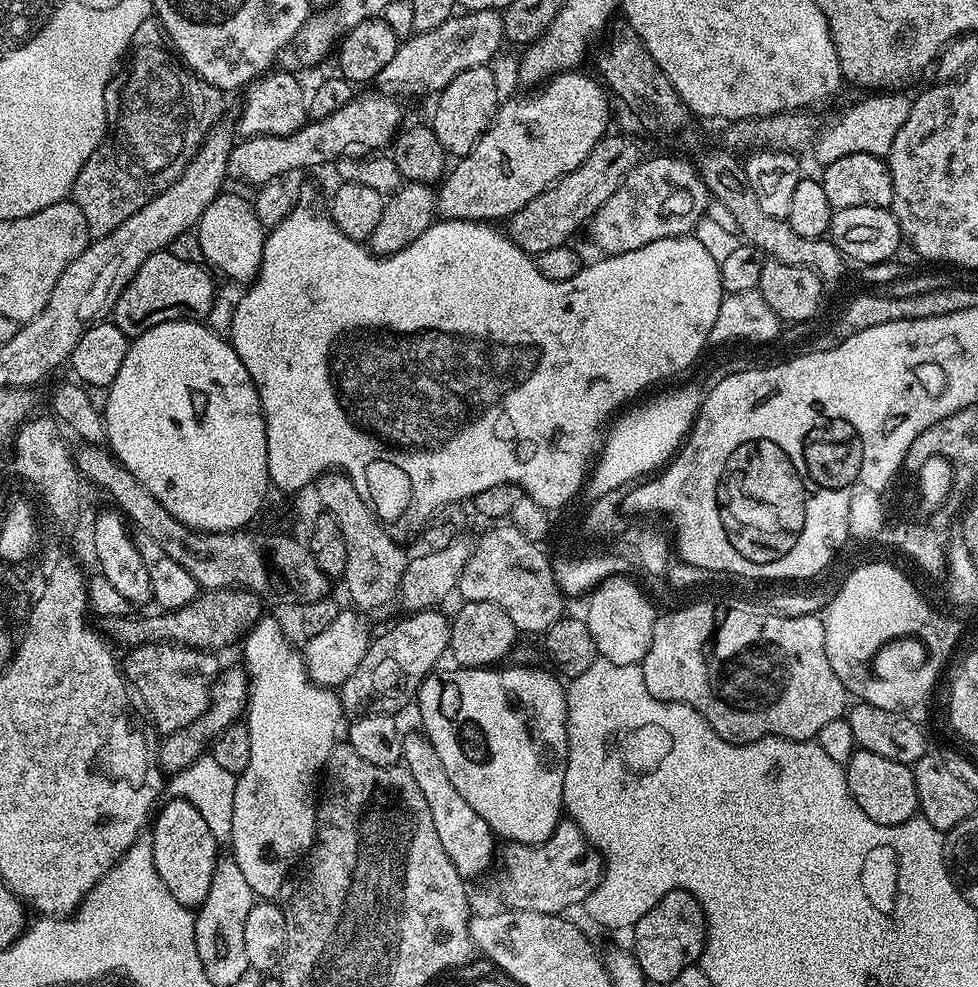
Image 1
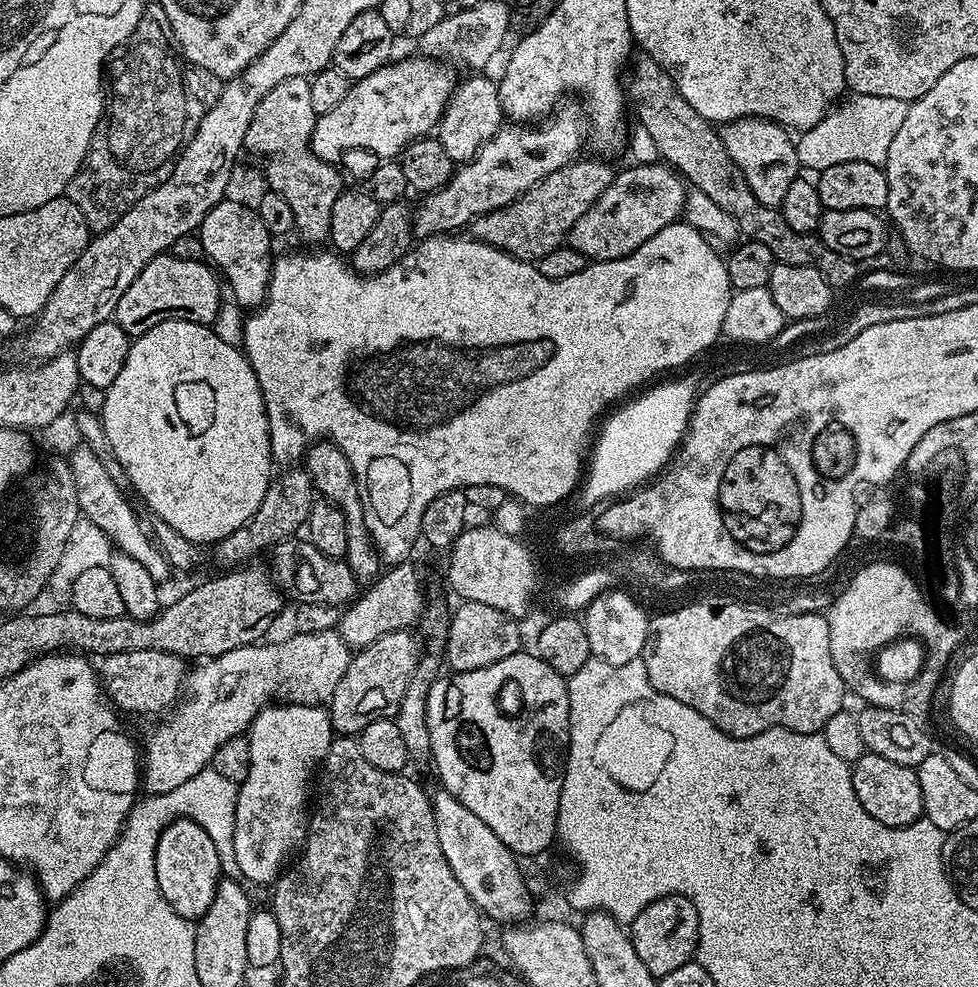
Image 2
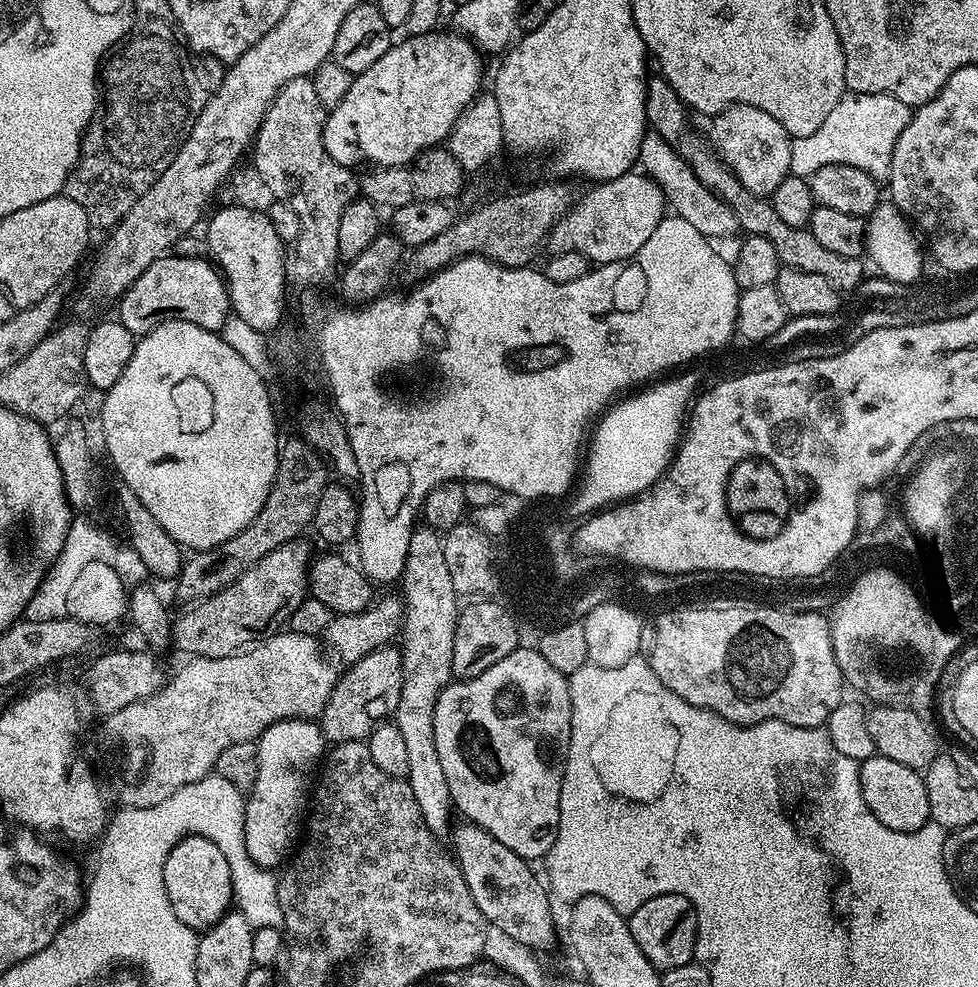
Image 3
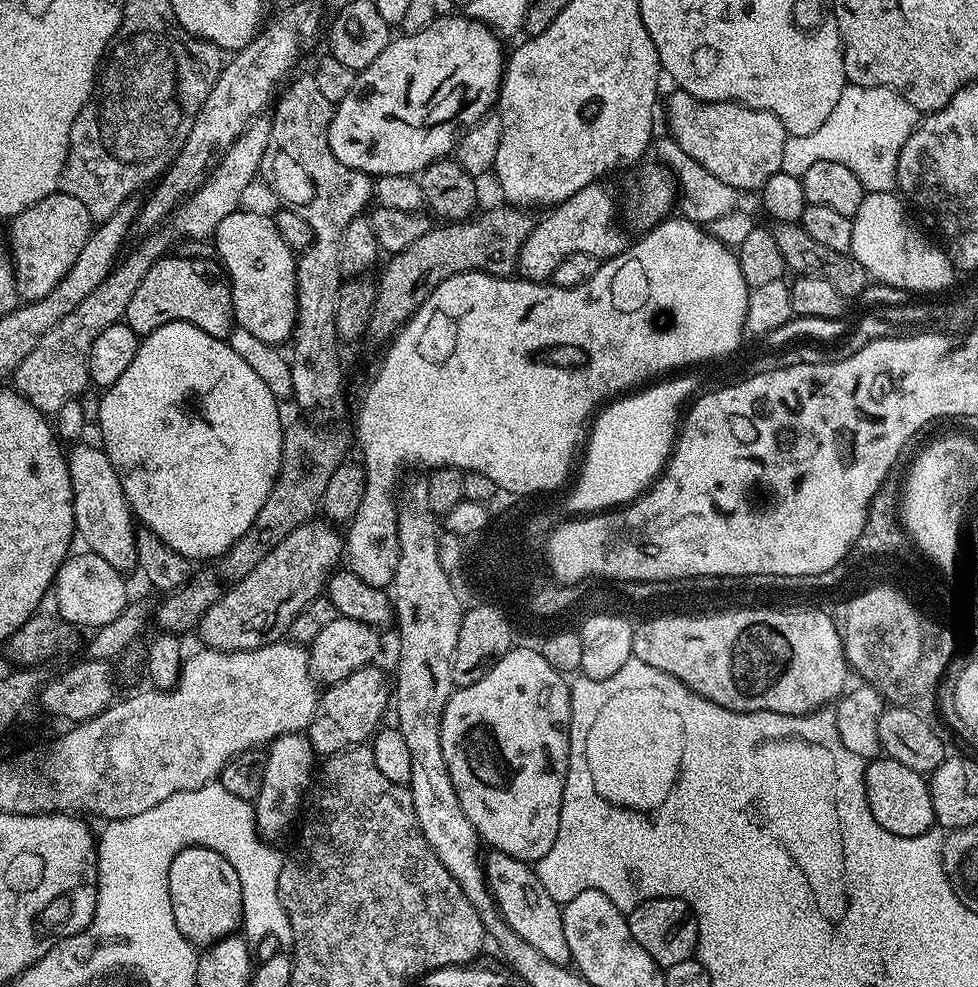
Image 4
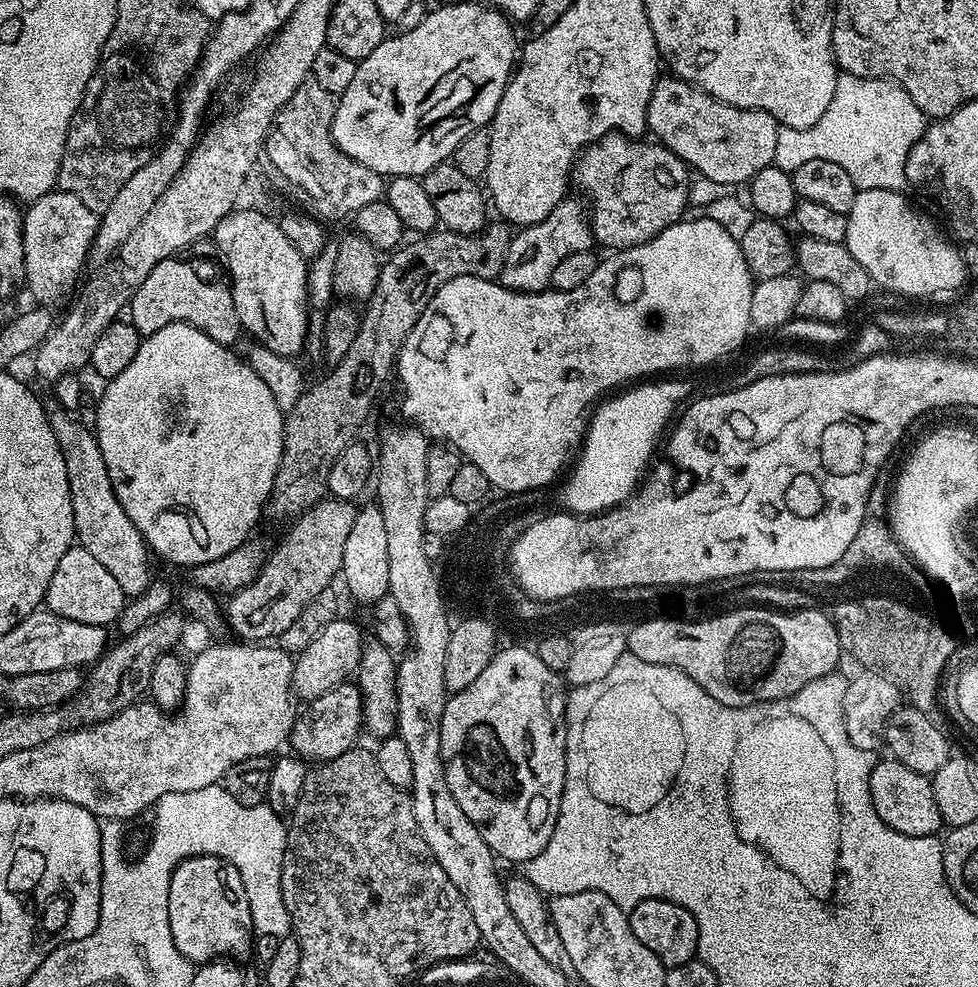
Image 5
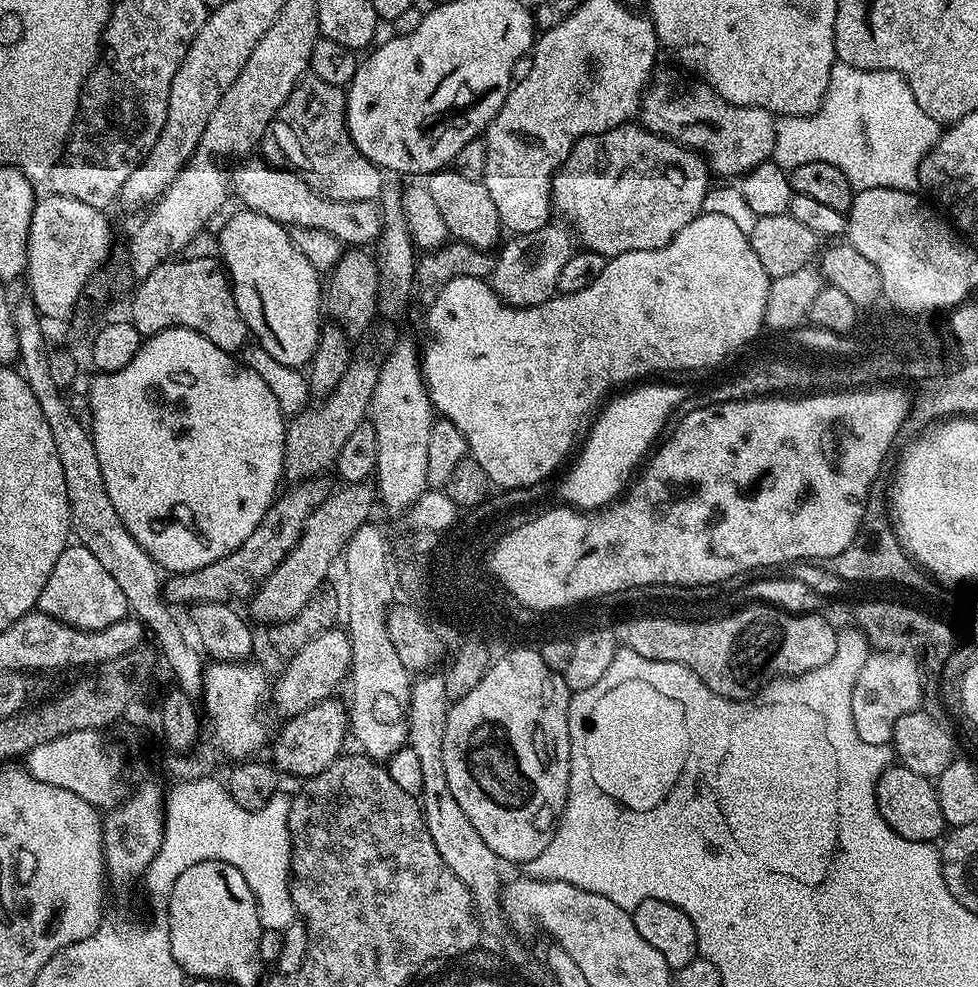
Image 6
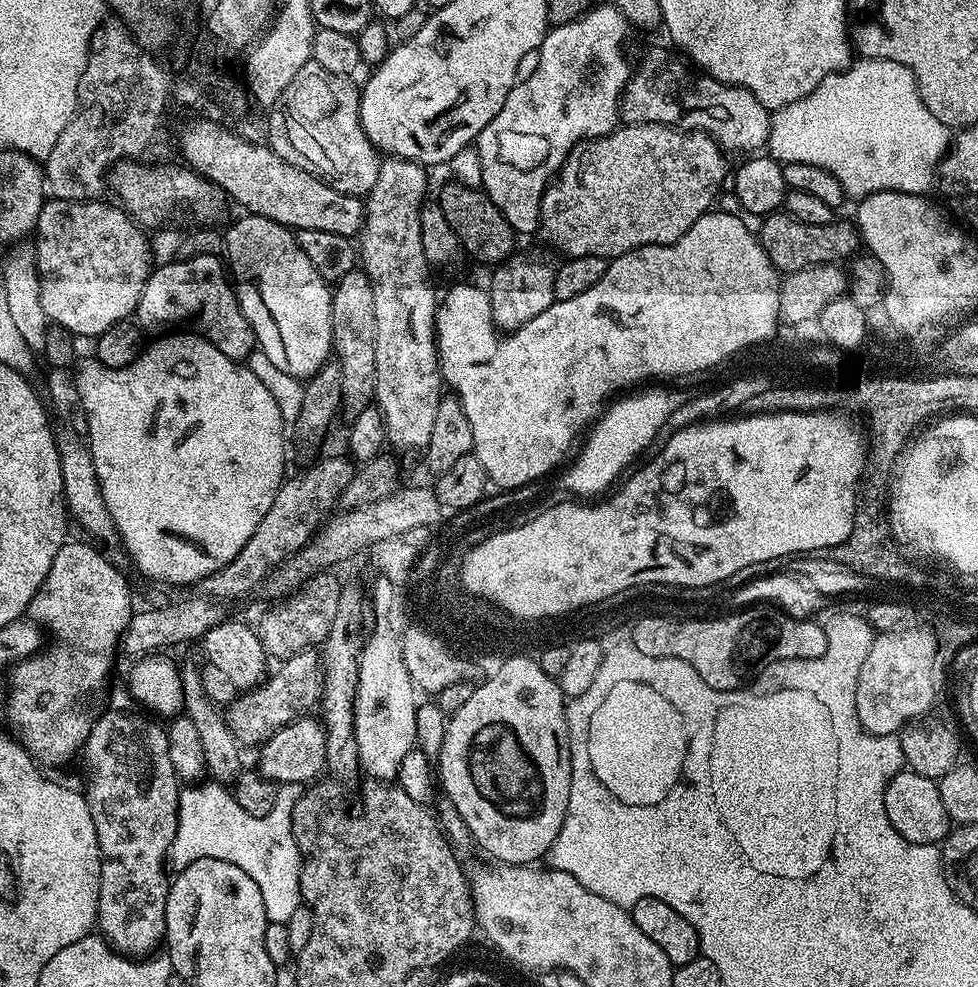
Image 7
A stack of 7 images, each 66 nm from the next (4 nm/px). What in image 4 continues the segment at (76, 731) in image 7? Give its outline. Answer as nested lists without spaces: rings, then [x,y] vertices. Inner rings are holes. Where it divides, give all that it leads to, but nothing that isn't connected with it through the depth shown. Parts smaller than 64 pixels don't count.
[[[83,550],[77,554],[69,555],[68,559],[58,570],[54,595],[57,600],[57,610],[67,624],[77,629],[95,630],[106,626],[127,606],[127,586],[121,569],[110,566],[106,558],[99,556],[97,552]]]

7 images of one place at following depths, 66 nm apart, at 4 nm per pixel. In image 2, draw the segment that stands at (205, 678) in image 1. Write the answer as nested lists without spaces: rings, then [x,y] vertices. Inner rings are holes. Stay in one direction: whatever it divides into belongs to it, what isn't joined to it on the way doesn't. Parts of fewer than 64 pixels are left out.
[[[130,650],[126,654],[103,657],[101,664],[104,665],[99,665],[98,675],[102,687],[109,701],[121,713],[164,711],[167,713],[181,699],[182,689],[186,684],[185,657],[162,650]]]

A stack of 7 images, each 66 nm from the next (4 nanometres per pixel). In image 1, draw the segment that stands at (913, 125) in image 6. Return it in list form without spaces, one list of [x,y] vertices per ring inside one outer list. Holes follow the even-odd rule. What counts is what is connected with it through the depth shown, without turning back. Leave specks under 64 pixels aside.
[[[870,94],[866,100],[860,100],[853,108],[848,108],[828,129],[819,133],[814,145],[814,153],[821,165],[846,158],[846,154],[874,154],[887,157],[894,142],[894,134],[902,130],[902,122],[912,109],[912,100],[896,94]]]

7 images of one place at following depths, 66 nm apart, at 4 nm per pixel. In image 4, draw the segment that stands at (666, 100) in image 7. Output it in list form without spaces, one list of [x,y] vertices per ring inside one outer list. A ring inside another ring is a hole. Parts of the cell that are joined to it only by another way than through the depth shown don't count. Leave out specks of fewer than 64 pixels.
[[[672,90],[668,96],[668,128],[678,146],[695,162],[744,194],[755,193],[774,174],[781,172],[782,146],[789,137],[782,122],[766,110],[727,100],[702,101],[679,90]]]

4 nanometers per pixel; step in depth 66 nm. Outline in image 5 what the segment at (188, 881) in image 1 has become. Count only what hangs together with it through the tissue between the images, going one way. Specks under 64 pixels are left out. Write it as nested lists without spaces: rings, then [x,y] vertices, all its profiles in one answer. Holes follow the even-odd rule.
[[[213,854],[211,856],[192,856],[189,860],[177,866],[174,874],[170,878],[170,890],[168,891],[168,917],[170,918],[170,934],[174,938],[174,946],[182,955],[191,960],[193,965],[199,966],[201,964],[209,964],[211,960],[218,960],[221,958],[236,958],[232,956],[244,956],[253,951],[254,948],[254,933],[252,930],[252,923],[250,922],[250,902],[246,902],[246,886],[242,886],[242,878],[240,877],[240,869],[235,863],[232,864],[231,859],[225,858],[220,854]]]

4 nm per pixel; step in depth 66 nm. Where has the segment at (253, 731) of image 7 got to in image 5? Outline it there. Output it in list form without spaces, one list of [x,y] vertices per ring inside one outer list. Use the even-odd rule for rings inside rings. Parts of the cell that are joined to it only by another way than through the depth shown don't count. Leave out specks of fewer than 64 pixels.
[[[343,618],[330,621],[314,638],[314,642],[310,642],[310,646],[303,648],[295,657],[292,673],[295,695],[301,701],[304,699],[304,702],[311,702],[334,690],[339,684],[351,681],[360,667],[365,643],[366,637],[360,633],[360,628],[354,621]]]

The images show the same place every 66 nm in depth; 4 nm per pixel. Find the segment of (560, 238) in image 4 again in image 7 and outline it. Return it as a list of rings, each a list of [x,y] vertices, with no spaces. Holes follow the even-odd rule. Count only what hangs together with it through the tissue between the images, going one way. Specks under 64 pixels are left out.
[[[517,251],[508,257],[503,264],[497,264],[491,269],[492,281],[486,284],[488,294],[487,311],[492,311],[491,323],[495,324],[501,333],[513,332],[520,328],[530,318],[538,318],[542,310],[546,310],[557,299],[554,294],[554,274],[557,265],[551,264],[540,252]]]

